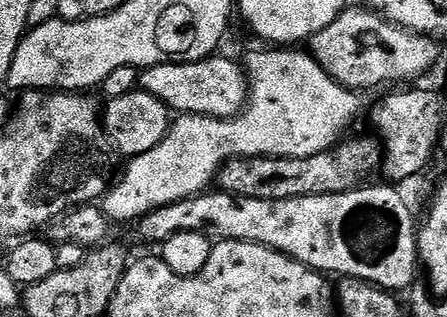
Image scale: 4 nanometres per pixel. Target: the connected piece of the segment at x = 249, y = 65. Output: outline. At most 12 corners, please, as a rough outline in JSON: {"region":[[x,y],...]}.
{"region":[[307,50],[245,59],[238,116],[180,115],[101,201],[112,222],[200,195],[230,160],[305,158],[362,110]]}

